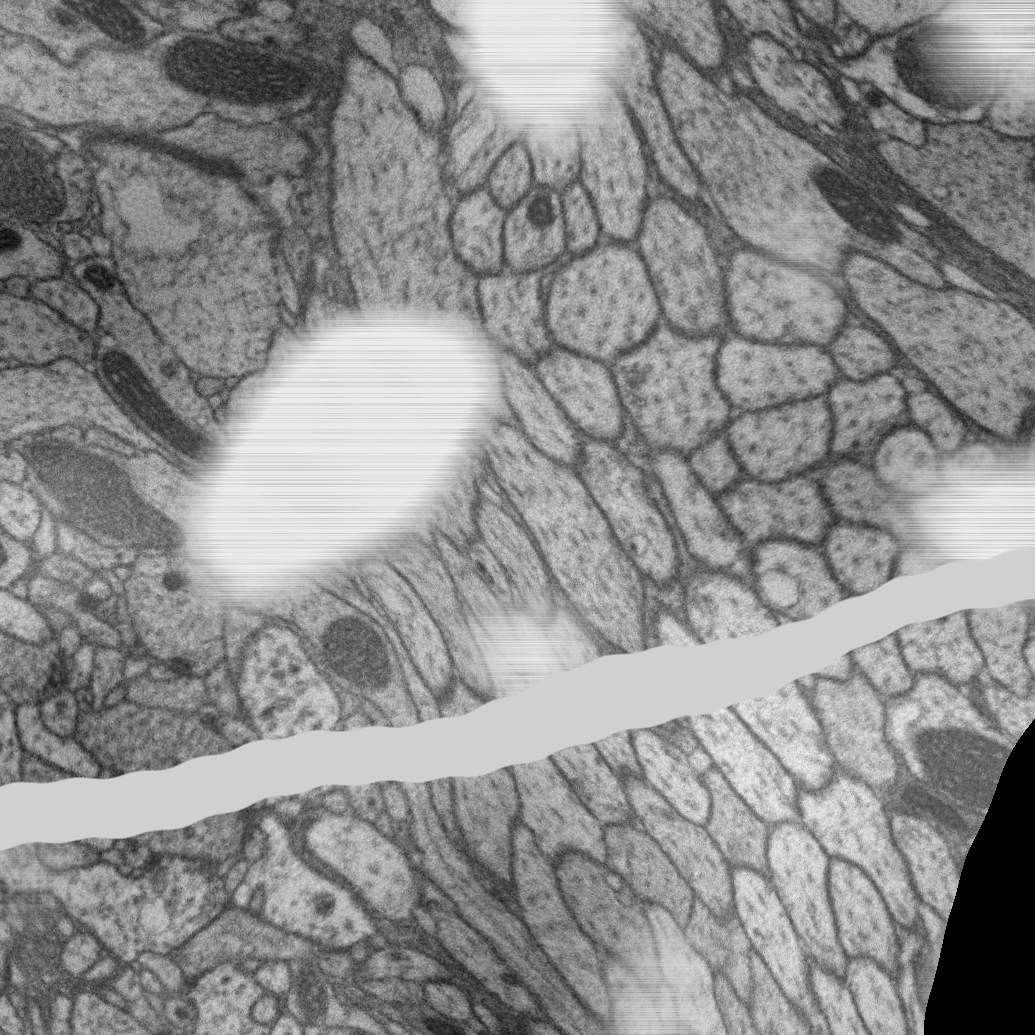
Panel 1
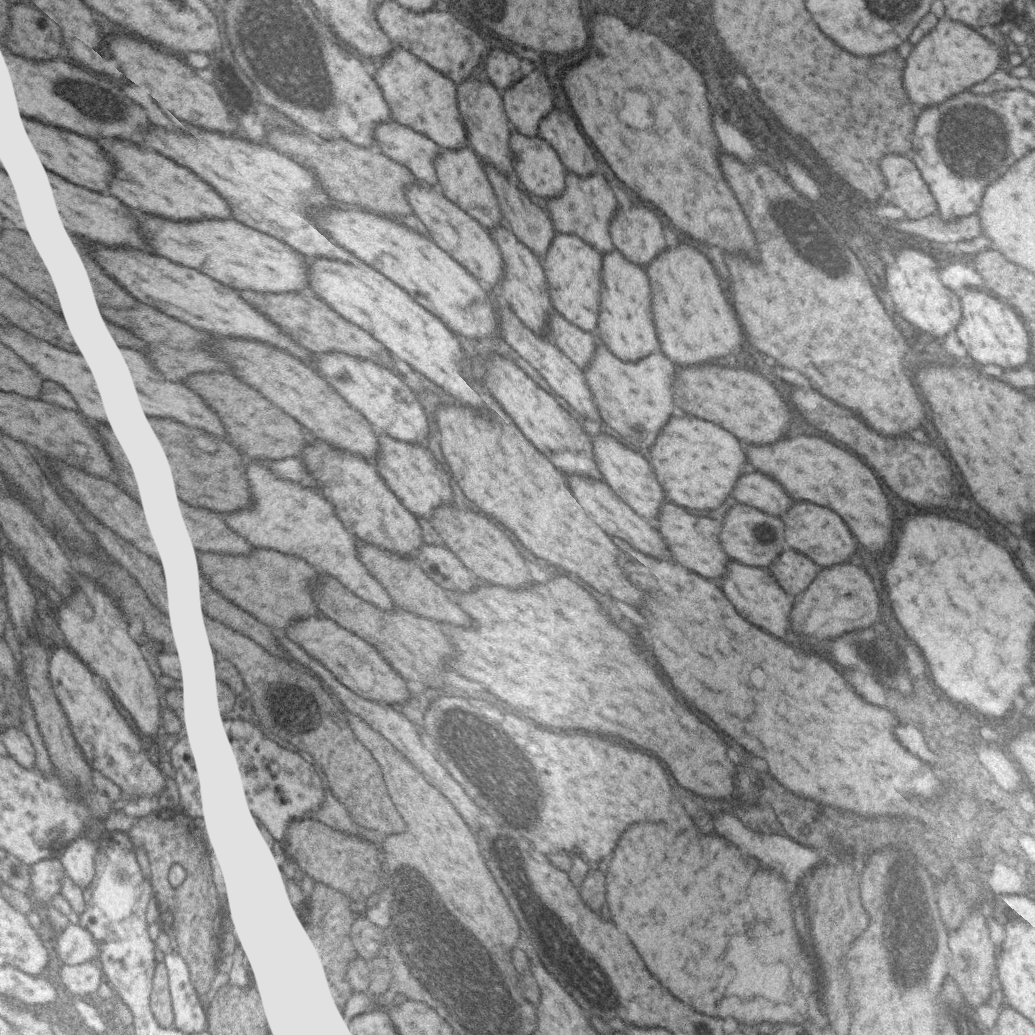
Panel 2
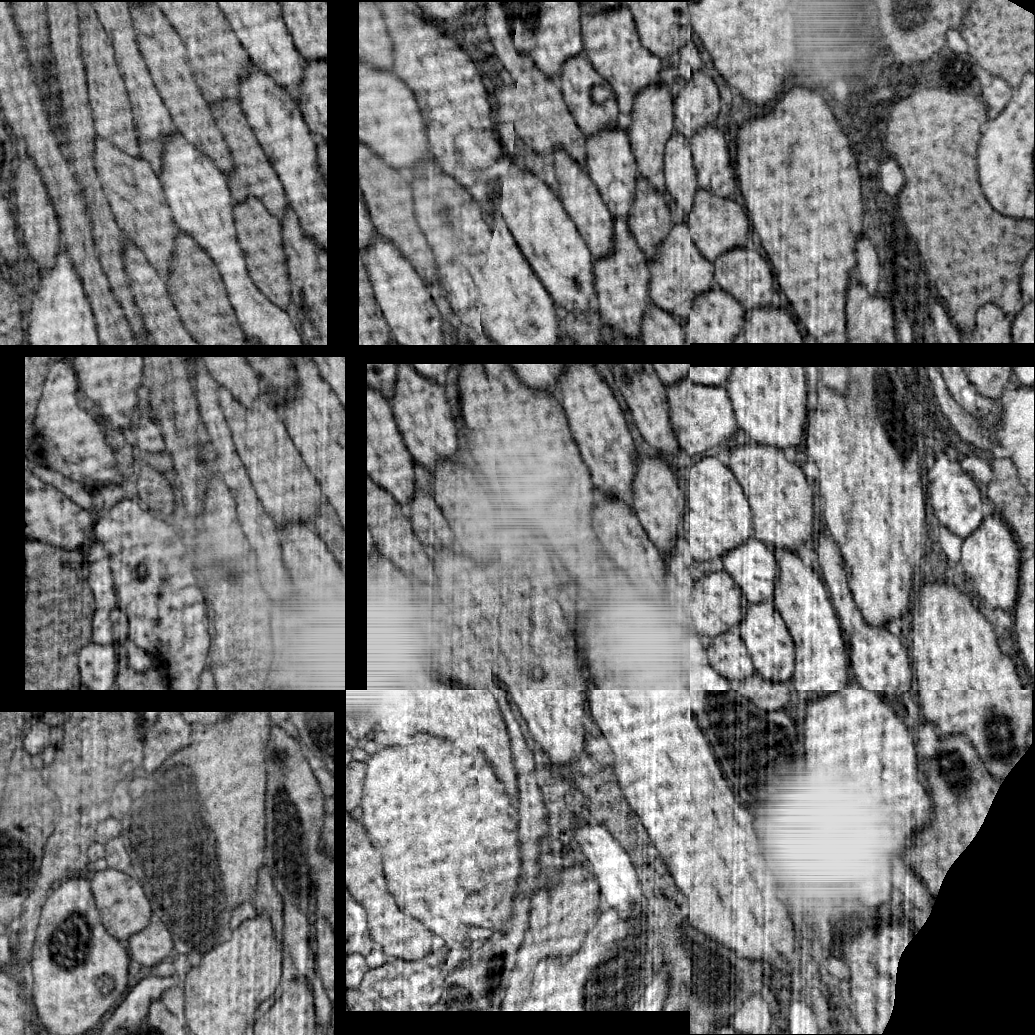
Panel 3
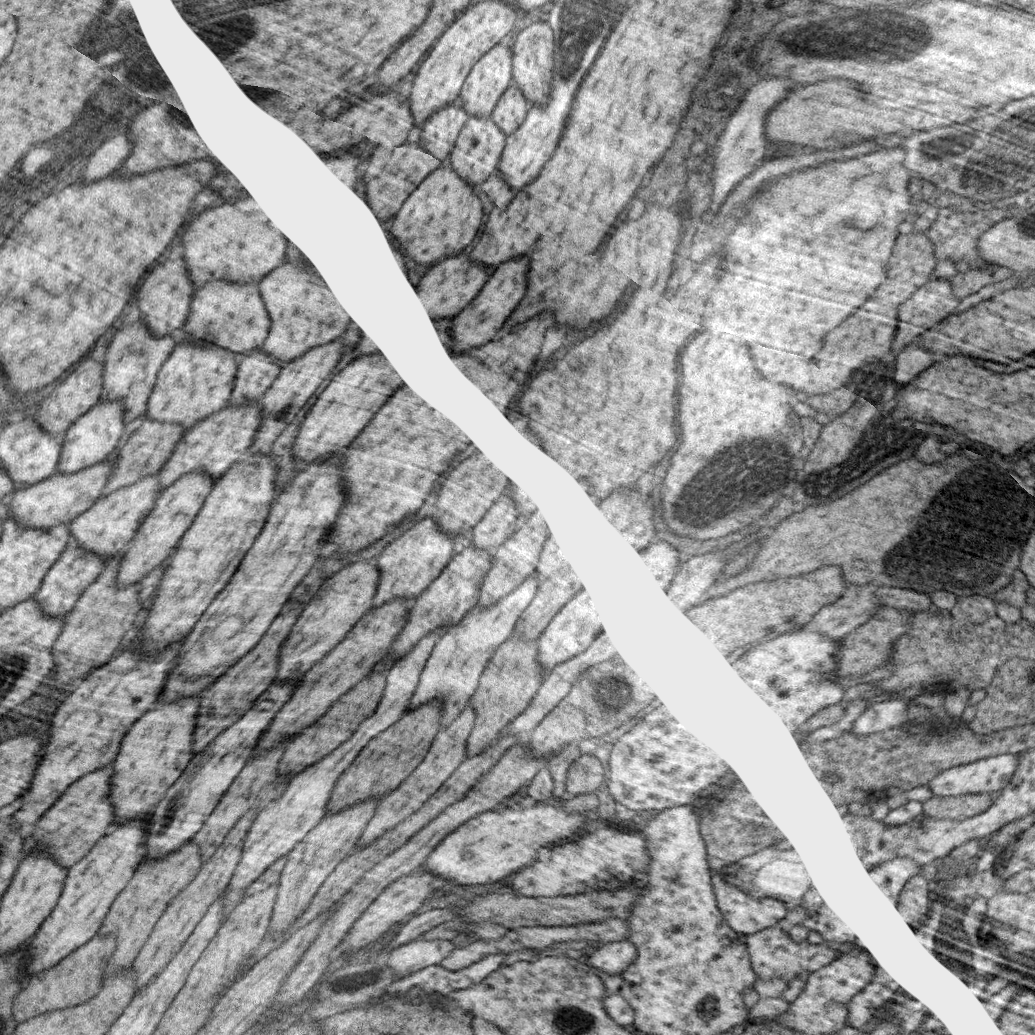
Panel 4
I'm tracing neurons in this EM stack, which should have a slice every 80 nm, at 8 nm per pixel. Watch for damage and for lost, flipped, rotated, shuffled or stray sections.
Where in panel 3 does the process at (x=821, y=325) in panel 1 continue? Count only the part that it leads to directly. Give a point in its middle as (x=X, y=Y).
(x=765, y=384)

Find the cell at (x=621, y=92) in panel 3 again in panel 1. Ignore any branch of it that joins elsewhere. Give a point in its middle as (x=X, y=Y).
(x=931, y=636)

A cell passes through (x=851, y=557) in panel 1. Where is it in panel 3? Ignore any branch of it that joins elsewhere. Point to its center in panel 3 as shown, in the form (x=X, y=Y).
(x=610, y=162)

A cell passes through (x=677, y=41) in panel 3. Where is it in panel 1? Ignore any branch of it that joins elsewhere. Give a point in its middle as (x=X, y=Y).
(x=1000, y=627)

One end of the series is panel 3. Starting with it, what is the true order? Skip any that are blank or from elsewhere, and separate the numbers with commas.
3, 4, 2, 1

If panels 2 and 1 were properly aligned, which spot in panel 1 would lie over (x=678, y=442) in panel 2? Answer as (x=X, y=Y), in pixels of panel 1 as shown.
(x=623, y=310)

